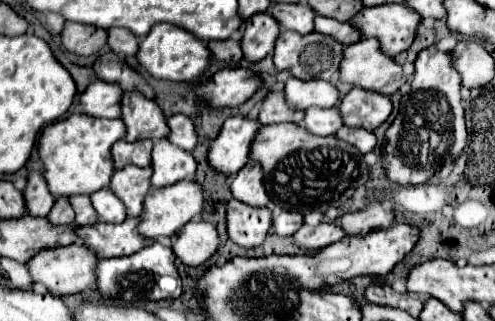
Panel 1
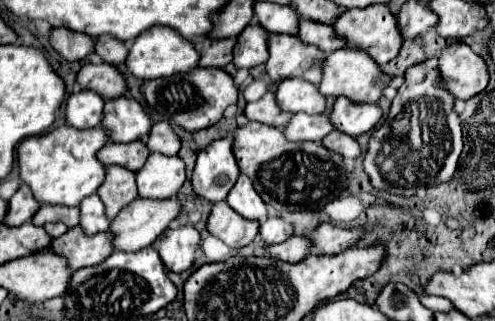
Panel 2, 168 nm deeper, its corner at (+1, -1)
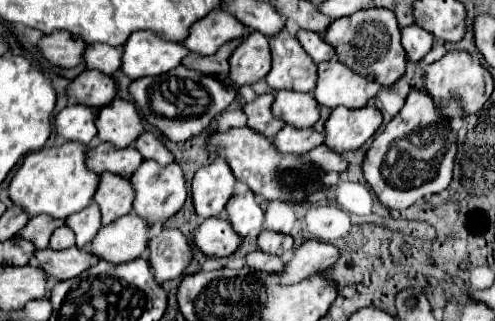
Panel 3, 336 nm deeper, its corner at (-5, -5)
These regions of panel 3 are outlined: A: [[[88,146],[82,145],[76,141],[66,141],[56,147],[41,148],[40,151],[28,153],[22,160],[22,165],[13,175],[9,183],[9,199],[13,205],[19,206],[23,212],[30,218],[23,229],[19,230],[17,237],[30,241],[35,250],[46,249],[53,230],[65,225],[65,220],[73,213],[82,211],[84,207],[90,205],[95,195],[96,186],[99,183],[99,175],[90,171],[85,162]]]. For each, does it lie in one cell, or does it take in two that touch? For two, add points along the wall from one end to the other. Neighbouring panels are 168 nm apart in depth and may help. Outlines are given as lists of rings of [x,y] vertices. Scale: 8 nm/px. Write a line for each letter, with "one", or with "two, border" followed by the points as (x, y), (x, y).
A: two, border (29, 217), (43, 213), (63, 220)

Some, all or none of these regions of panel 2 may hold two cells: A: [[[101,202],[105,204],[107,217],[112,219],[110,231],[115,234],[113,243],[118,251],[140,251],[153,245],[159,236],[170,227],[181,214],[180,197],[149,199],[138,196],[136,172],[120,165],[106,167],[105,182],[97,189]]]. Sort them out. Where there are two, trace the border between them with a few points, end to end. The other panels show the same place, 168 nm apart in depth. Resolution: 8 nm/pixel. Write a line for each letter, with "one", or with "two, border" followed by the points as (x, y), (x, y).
A: two, border (138, 196), (131, 200), (112, 220)

